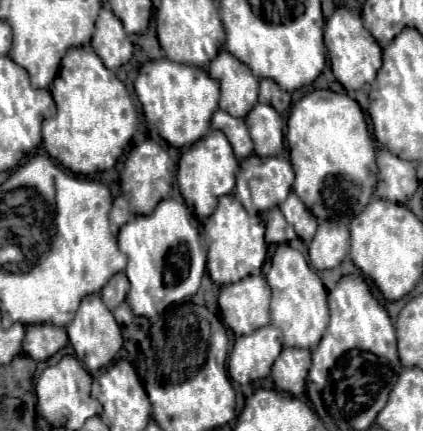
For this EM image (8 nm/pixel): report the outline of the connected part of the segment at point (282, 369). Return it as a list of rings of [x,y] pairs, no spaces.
[[[284,349],[274,361],[272,379],[280,391],[288,391],[294,397],[302,395],[306,389],[306,371],[310,369],[310,351],[308,349]]]

